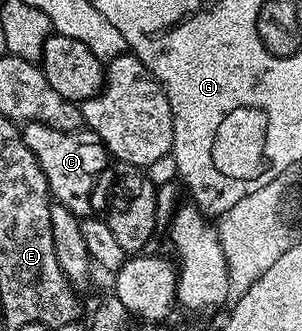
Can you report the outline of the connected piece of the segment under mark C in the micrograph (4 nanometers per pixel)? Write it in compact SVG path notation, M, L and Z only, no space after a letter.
M24 124L22 135L26 146L30 146L34 158L48 179L51 199L57 204L66 206L66 210L70 210L75 216L91 217L92 191L96 188L96 179L110 163L108 149L95 138L80 136L79 131L63 132L45 124Z

